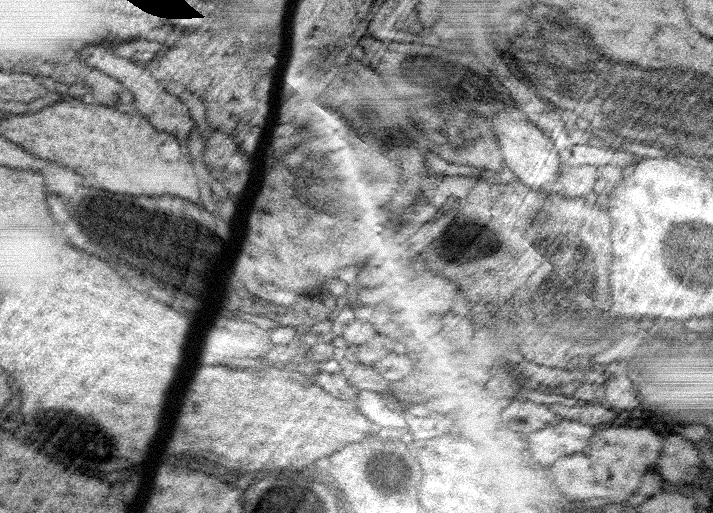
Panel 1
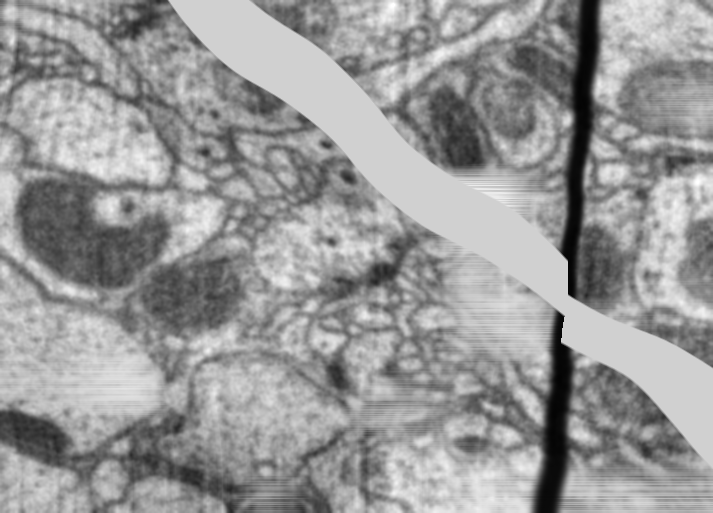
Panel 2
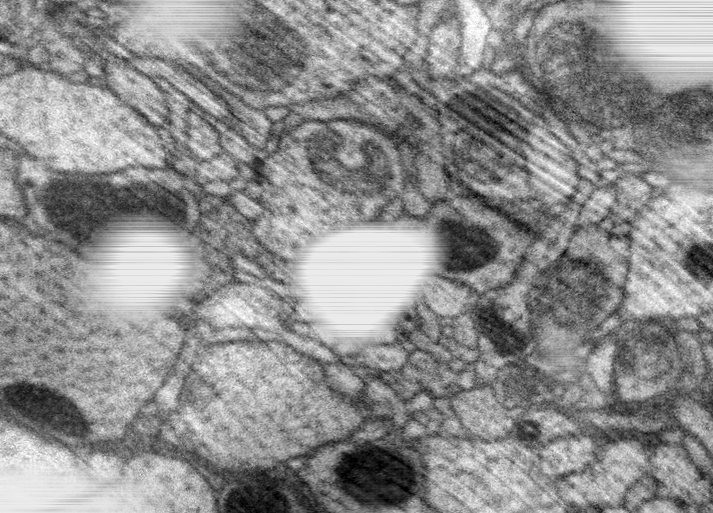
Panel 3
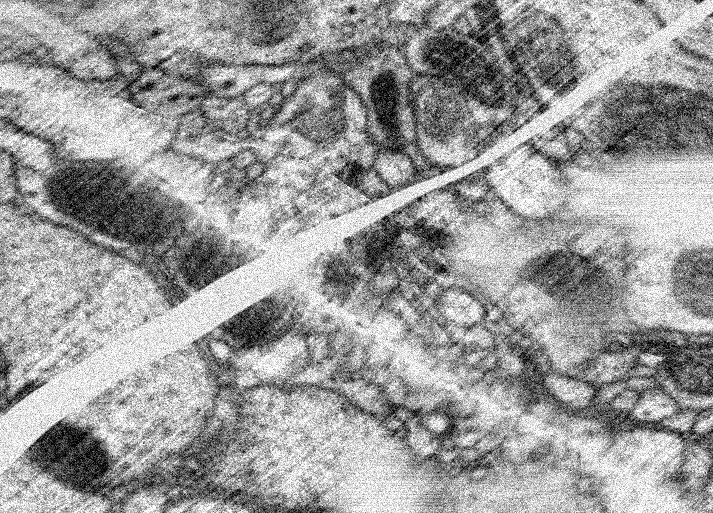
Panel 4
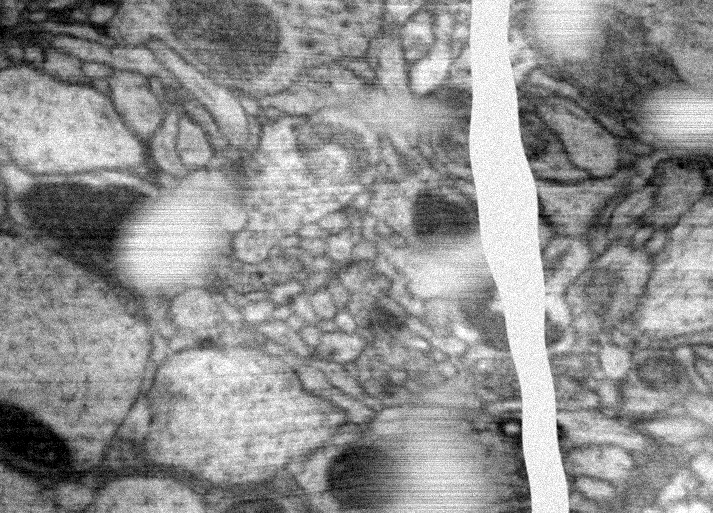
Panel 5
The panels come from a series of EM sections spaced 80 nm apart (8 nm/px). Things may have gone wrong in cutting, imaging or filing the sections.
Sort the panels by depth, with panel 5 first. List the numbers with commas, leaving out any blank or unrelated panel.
5, 3, 1, 4, 2

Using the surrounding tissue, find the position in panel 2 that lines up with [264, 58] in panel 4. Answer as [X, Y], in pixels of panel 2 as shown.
[264, 123]

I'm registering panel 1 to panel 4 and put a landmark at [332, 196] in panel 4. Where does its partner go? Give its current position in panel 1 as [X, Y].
[332, 254]

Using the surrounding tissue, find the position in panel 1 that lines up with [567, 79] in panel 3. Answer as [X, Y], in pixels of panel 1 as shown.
[533, 54]

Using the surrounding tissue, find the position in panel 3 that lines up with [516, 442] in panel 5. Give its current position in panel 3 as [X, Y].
[534, 447]

